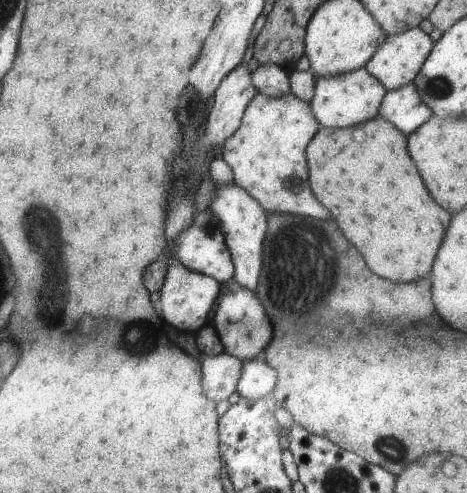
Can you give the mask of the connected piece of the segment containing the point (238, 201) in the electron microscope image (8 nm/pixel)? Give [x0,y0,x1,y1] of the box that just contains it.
[209,181,266,290]

